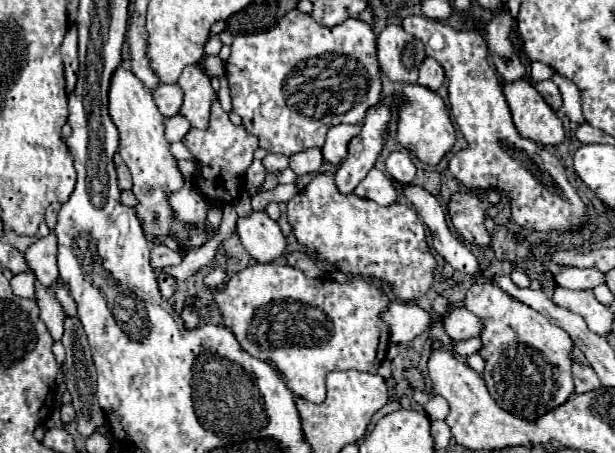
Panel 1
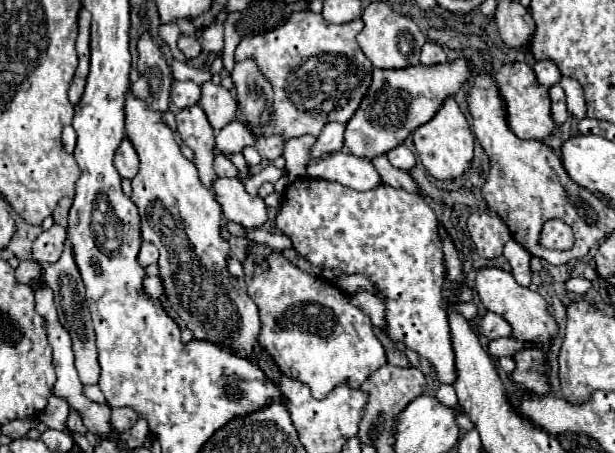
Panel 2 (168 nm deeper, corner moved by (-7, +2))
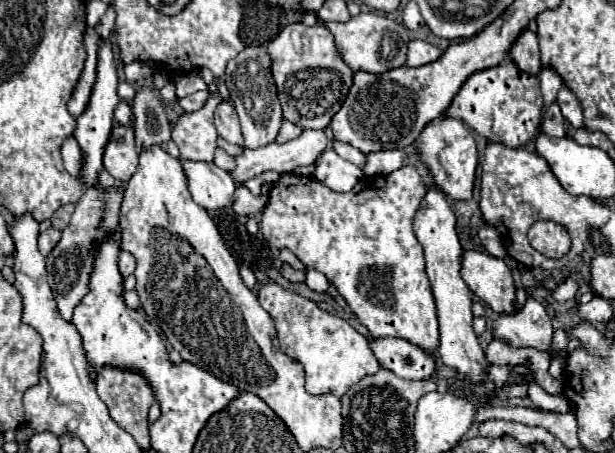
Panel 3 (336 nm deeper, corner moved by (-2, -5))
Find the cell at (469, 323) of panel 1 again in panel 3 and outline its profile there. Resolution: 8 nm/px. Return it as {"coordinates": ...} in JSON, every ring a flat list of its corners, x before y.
{"coordinates":[[528,296,524,308,518,314,502,314,492,322,492,336,518,348,532,346,550,352,552,334,554,332,546,308,532,296]]}

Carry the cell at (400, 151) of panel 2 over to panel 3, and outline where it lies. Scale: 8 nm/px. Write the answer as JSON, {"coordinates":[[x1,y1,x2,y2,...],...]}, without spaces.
{"coordinates":[[380,150,366,156,368,162,364,166,366,176,388,176,390,172,406,166,406,152,404,150]]}

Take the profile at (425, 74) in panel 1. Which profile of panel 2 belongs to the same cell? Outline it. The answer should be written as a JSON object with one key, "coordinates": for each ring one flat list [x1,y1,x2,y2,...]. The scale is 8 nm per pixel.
{"coordinates":[[427,41,421,49,421,65,435,65,435,63,445,63,445,51,441,49,441,45]]}

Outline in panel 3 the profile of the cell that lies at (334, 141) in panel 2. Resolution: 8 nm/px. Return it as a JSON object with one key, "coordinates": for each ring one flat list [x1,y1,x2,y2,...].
{"coordinates":[[304,130,300,138,296,140,290,140,286,144,268,144,264,148,256,148,256,150,248,150,244,148,244,154,242,156,236,156,236,170,230,174,234,178,236,184,256,176,256,174,262,174,266,170,276,170,276,172,292,172,296,166,310,166,314,164,322,152,328,148,328,138,324,134,324,130]]}

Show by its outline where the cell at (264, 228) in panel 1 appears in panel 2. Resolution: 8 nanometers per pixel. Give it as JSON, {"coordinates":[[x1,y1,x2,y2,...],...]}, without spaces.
{"coordinates":[[217,177,211,185,223,217,243,227,259,227,267,221,267,207,261,197,253,197,245,191,245,185,237,177]]}

